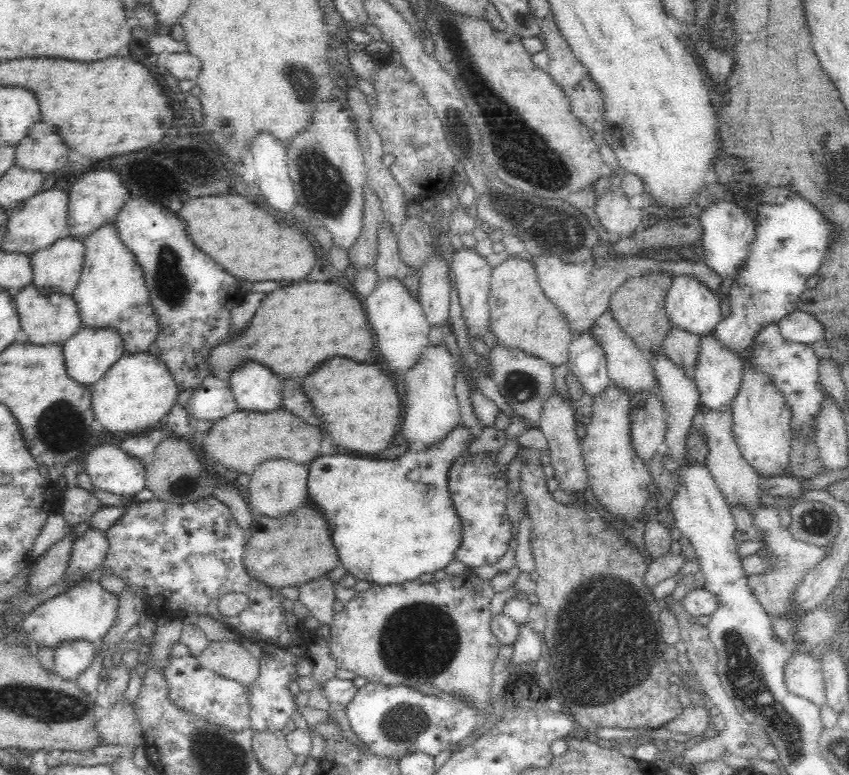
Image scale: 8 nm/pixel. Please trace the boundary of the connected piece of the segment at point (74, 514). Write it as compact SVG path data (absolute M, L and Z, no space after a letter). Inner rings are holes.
M64 487L59 497L59 508L68 527L75 527L100 510L102 503L94 496L93 491L78 487Z

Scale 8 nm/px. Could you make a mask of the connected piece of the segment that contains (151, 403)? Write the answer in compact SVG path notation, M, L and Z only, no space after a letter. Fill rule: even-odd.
M154 353L122 355L92 386L92 410L108 432L138 434L161 426L179 390L166 363Z

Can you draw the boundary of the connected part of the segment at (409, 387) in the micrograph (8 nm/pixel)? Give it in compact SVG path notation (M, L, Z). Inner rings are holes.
M431 344L419 354L418 360L404 373L406 400L404 400L404 422L402 437L412 448L424 448L442 440L454 427L463 425L460 408L454 393L456 384L456 362L446 345Z

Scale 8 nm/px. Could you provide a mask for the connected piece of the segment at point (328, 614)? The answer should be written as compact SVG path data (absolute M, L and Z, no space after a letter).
M324 575L318 579L306 582L299 586L299 599L310 611L310 615L317 618L322 625L330 625L335 613L334 606L335 583Z

